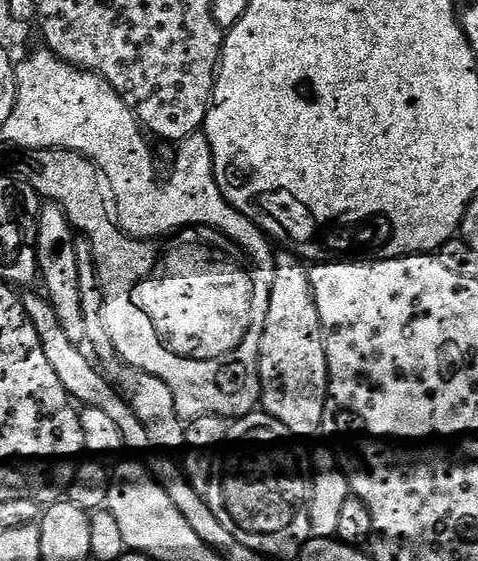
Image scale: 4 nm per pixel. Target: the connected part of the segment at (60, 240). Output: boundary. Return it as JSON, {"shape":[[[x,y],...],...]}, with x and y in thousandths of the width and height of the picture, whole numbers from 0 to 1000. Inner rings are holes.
{"shape":[[[96,358],[79,380],[79,483],[86,487],[86,504],[94,510],[96,533],[109,538],[115,560],[123,560],[123,576],[132,579],[140,602],[169,617],[180,611],[182,574],[174,574],[174,538],[165,533],[165,471],[155,417],[134,374],[119,362]]]}

